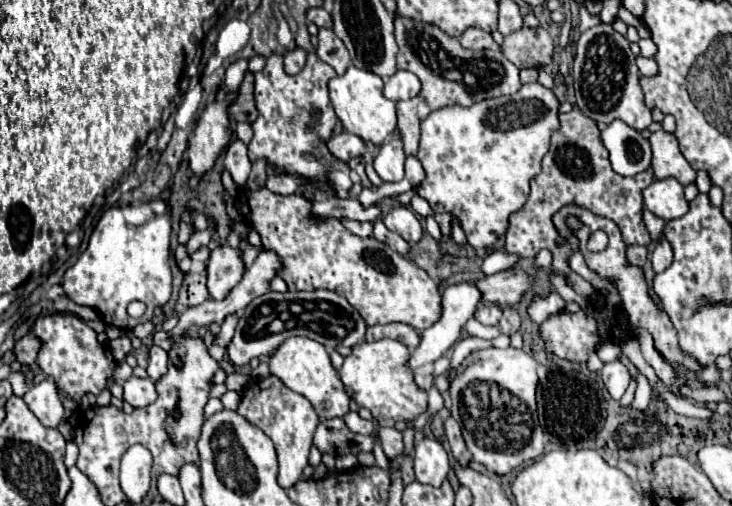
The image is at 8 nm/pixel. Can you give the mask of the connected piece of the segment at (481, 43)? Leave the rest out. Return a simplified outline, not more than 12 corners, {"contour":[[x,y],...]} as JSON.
{"contour":[[468,28],[460,44],[468,50],[492,46],[492,36],[480,28]]}

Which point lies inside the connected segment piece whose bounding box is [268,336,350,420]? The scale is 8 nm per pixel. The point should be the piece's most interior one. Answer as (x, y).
(303, 365)

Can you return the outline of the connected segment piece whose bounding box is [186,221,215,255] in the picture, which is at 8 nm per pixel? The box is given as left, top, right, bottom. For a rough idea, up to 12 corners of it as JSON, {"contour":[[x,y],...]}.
{"contour":[[209,221],[209,227],[194,232],[186,243],[189,255],[210,242],[215,225]]}

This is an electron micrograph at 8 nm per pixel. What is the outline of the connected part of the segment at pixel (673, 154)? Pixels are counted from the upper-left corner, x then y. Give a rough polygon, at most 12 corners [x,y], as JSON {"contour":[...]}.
{"contour":[[674,134],[650,136],[652,170],[694,184],[696,170],[682,156]]}

